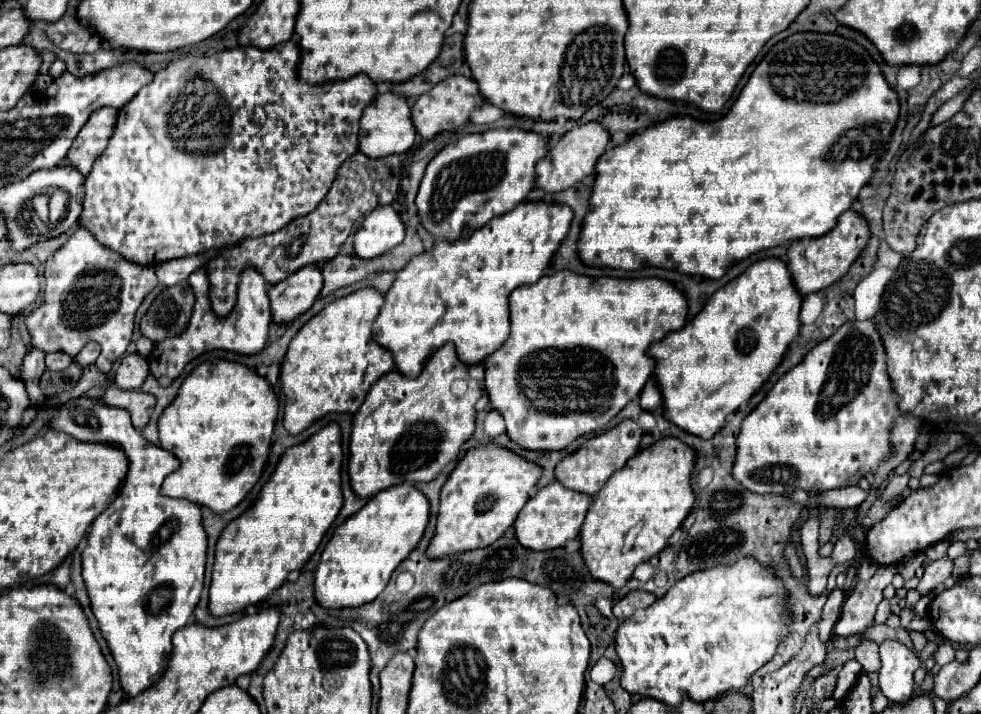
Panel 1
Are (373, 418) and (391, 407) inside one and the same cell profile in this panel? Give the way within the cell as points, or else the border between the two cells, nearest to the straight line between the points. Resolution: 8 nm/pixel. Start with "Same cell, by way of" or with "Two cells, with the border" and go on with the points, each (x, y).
Same cell, by way of (383, 414)

